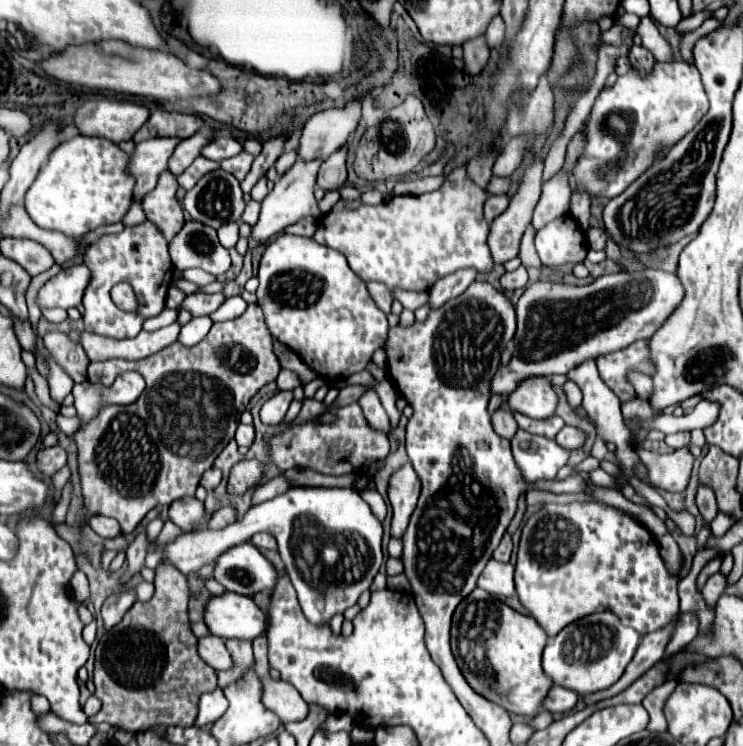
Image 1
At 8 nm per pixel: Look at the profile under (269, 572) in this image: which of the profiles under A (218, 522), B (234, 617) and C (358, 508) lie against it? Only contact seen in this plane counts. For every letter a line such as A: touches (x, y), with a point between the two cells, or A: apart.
A: apart
B: touches (240, 594)
C: touches (232, 548)

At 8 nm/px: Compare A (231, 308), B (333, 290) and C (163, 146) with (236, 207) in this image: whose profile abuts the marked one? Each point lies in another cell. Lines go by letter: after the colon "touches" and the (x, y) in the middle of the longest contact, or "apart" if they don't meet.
A: apart
B: apart
C: apart

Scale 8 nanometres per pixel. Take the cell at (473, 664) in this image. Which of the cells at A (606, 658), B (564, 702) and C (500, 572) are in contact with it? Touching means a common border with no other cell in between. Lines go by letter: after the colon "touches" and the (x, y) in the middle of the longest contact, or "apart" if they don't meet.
A: touches (541, 663)
B: touches (546, 696)
C: touches (483, 589)

